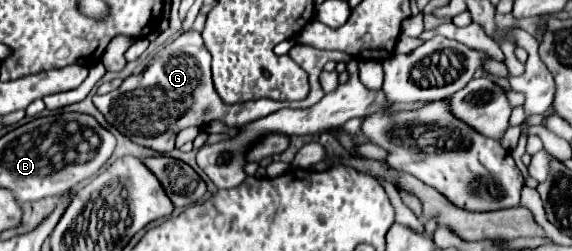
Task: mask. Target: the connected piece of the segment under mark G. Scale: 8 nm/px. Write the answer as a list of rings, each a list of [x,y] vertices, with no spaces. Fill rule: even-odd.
[[[184,32],[172,44],[164,46],[154,56],[154,60],[150,62],[150,66],[144,72],[126,78],[122,82],[122,86],[112,90],[110,94],[94,96],[94,100],[98,100],[98,104],[94,104],[94,106],[104,114],[106,122],[110,126],[114,126],[120,134],[124,134],[134,144],[168,154],[174,146],[174,136],[186,126],[198,126],[198,128],[202,126],[204,128],[214,120],[222,120],[226,126],[242,128],[258,118],[264,118],[264,116],[280,110],[282,106],[288,106],[288,108],[314,106],[324,96],[324,90],[318,82],[318,76],[320,76],[324,64],[330,60],[342,60],[342,62],[350,60],[350,56],[344,52],[316,50],[312,46],[302,46],[302,44],[292,46],[292,50],[288,54],[296,60],[296,64],[300,64],[300,68],[308,74],[308,80],[312,82],[310,94],[302,102],[274,102],[274,100],[262,98],[262,100],[250,100],[250,102],[234,104],[234,106],[224,104],[212,86],[212,72],[210,72],[212,58],[210,58],[208,48],[204,46],[202,36],[198,32]]]

